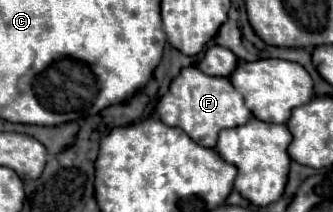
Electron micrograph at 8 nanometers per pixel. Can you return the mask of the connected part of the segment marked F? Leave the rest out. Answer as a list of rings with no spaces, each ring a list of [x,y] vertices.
[[[187,66],[179,72],[177,78],[173,78],[167,94],[157,102],[157,116],[167,126],[179,126],[181,130],[185,130],[185,134],[189,134],[193,142],[213,148],[219,130],[241,126],[241,122],[247,122],[251,118],[251,112],[229,78],[207,76],[197,66]]]

